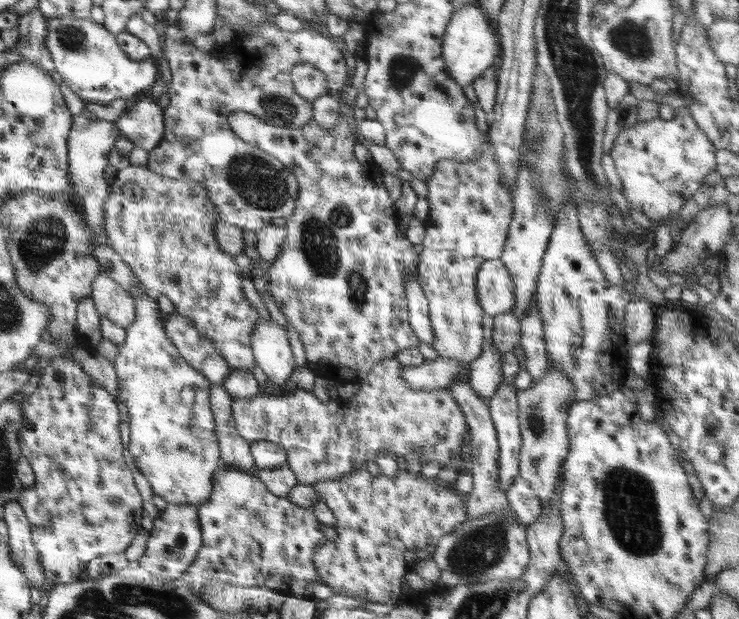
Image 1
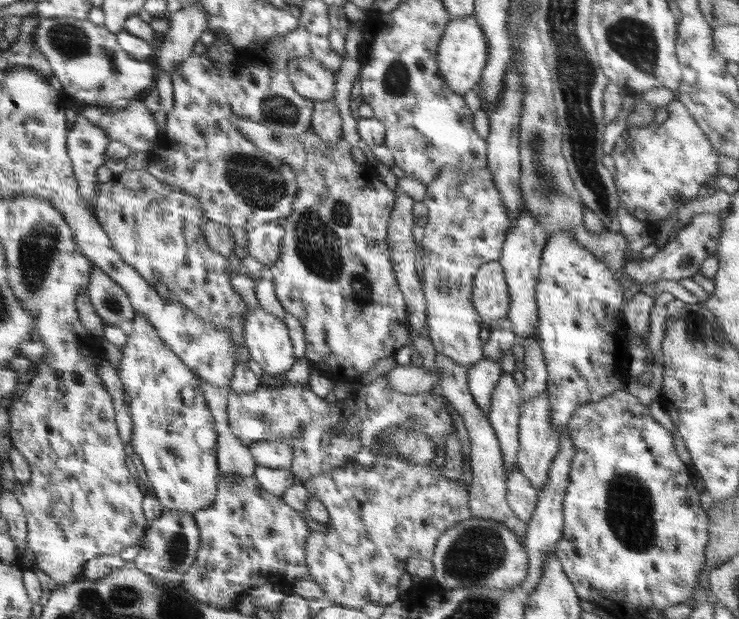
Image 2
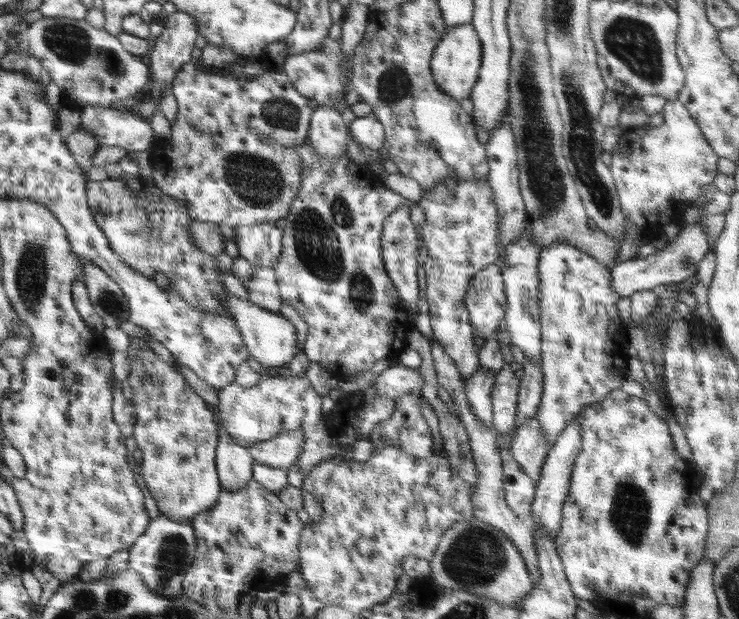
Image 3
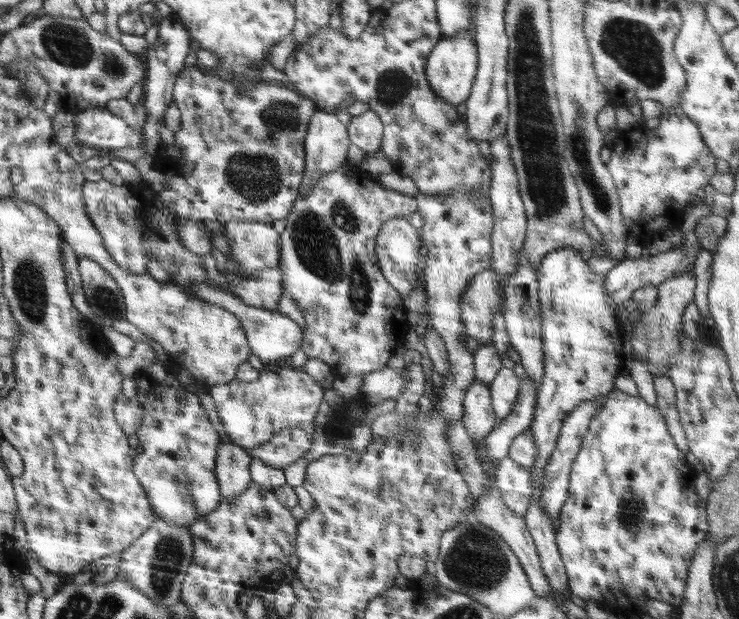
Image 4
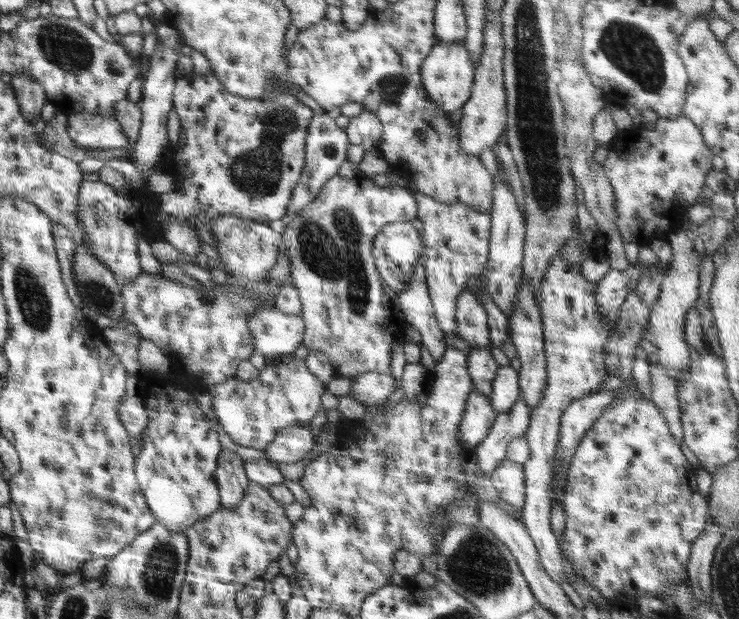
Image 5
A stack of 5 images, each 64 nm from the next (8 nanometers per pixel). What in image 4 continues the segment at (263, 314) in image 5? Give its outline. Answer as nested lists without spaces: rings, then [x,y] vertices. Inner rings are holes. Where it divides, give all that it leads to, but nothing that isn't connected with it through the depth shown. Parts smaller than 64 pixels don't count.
[[[190,282],[190,289],[196,297],[228,309],[228,312],[238,318],[239,324],[243,326],[251,354],[257,356],[263,364],[273,364],[282,359],[286,361],[301,348],[303,330],[294,320],[280,313],[278,308],[265,309],[246,304],[232,293],[221,288],[213,288],[204,282],[194,282],[194,284]]]

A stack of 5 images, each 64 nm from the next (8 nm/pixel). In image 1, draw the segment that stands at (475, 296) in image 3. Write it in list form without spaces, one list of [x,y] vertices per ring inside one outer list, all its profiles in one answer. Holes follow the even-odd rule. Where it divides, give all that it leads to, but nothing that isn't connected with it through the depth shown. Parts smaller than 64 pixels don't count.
[[[500,259],[484,261],[475,278],[476,294],[484,314],[494,318],[511,310],[515,303],[515,286]]]

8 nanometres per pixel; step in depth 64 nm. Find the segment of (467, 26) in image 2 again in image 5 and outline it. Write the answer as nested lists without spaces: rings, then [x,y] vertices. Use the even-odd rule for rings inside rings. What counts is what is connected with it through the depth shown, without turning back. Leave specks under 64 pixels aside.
[[[465,41],[438,42],[430,54],[424,59],[420,68],[422,87],[432,101],[432,105],[440,107],[446,115],[451,115],[456,110],[463,109],[464,104],[470,99],[471,89],[474,83],[475,69],[470,55],[465,47]]]

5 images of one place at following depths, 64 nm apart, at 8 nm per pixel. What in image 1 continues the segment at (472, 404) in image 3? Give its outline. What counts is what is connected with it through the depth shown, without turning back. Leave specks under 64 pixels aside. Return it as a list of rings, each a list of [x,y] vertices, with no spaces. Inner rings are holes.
[[[492,343],[486,351],[482,350],[480,357],[469,362],[468,381],[471,389],[486,400],[489,400],[504,380],[502,357],[502,353]]]

